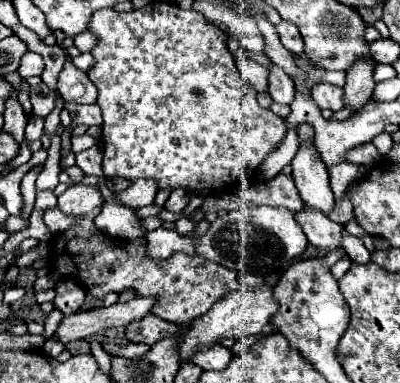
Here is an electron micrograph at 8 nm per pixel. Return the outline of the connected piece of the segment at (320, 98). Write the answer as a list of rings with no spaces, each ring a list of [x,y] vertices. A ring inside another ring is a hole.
[[[316,84],[316,88],[312,88],[312,98],[320,108],[330,108],[332,112],[344,108],[344,90],[334,86],[334,84]]]

